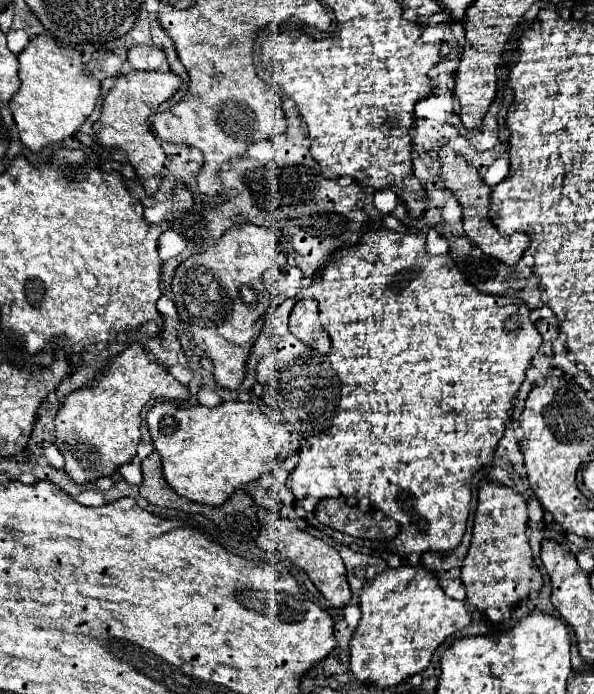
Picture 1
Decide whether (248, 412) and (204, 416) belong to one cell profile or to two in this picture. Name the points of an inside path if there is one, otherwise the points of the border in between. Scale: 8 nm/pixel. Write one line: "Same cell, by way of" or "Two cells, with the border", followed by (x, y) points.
Same cell, by way of (222, 410)

